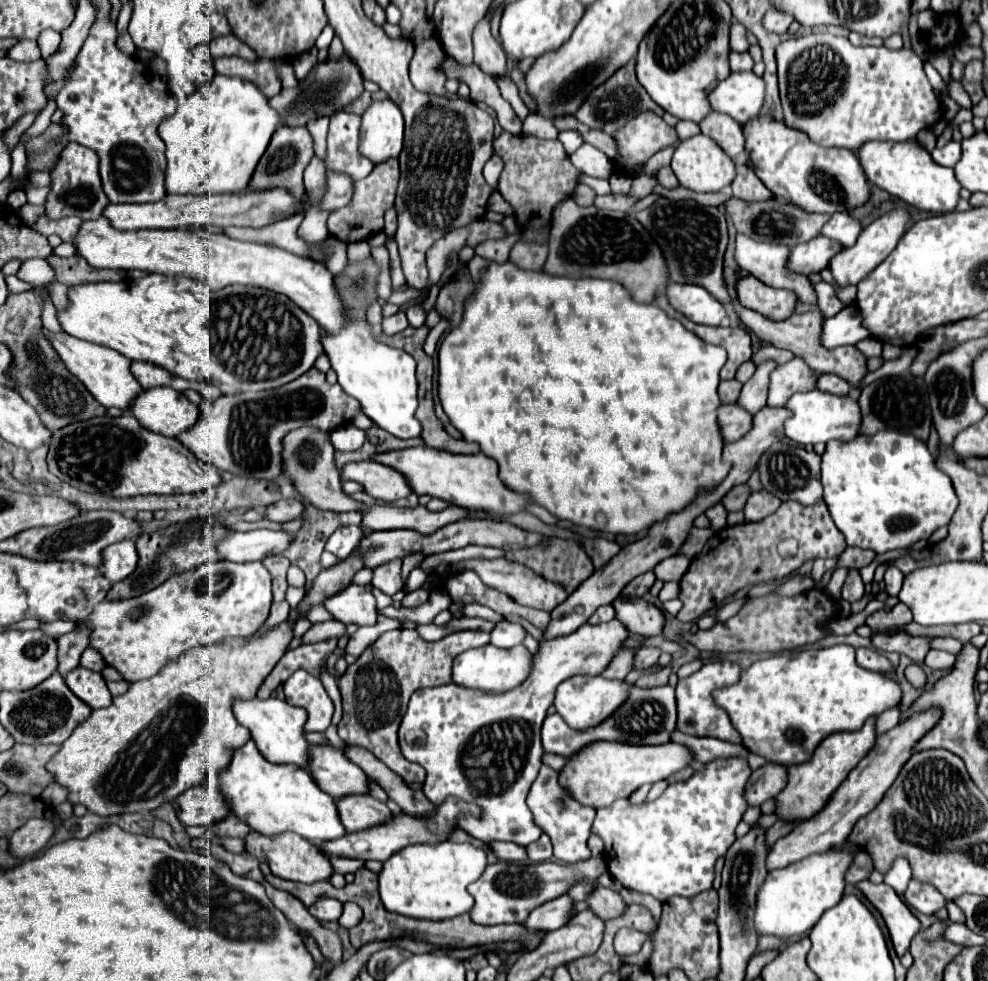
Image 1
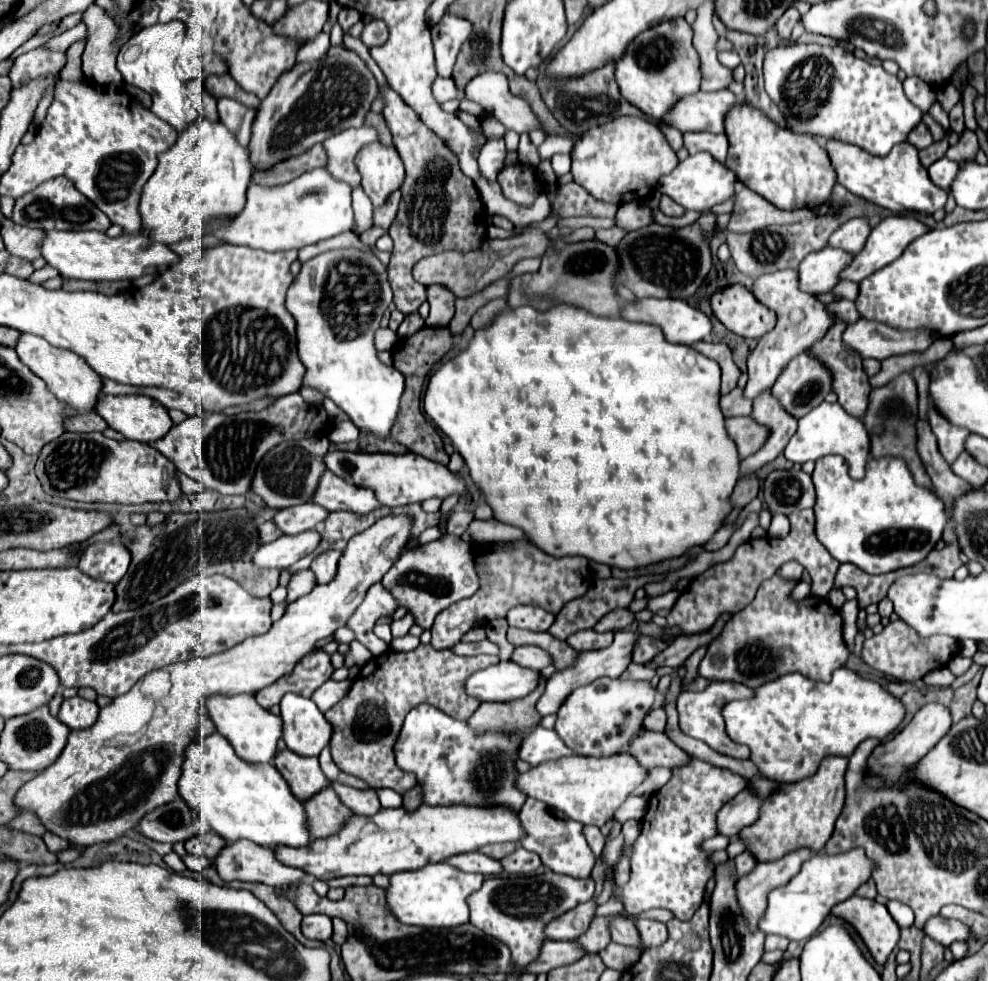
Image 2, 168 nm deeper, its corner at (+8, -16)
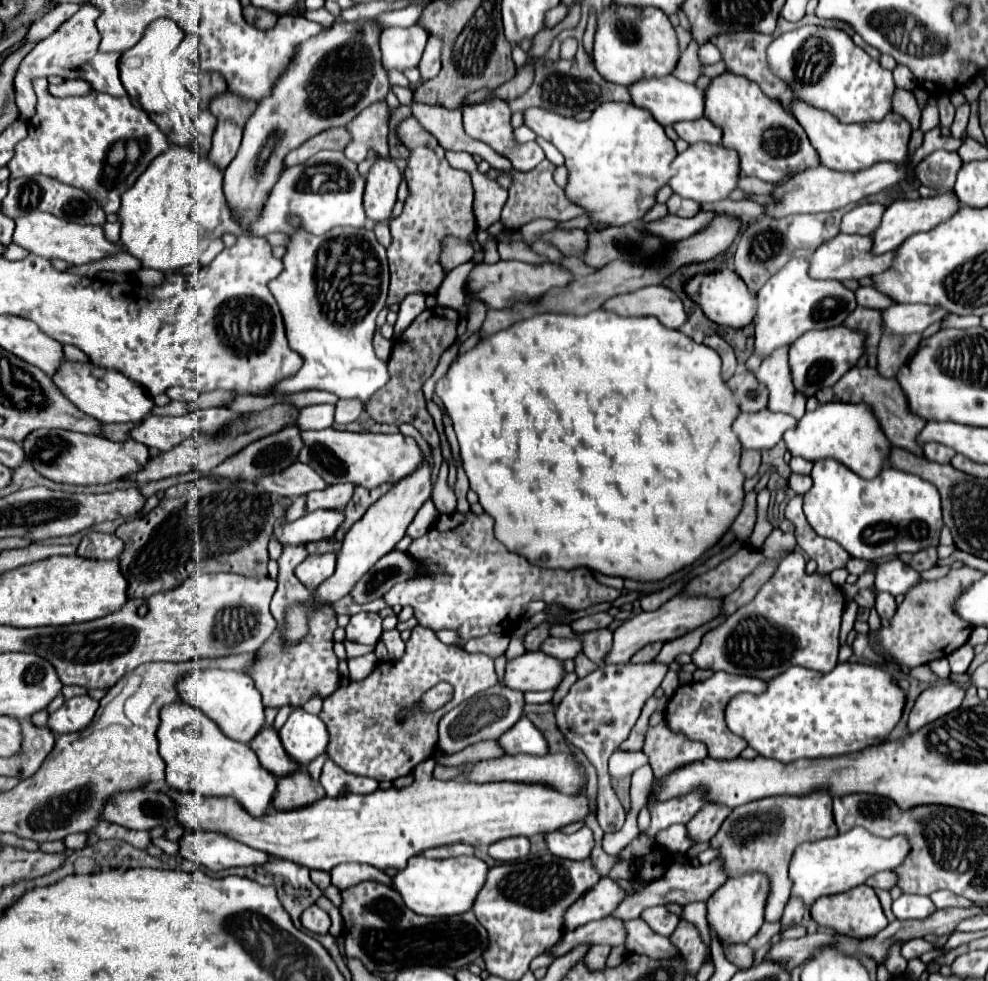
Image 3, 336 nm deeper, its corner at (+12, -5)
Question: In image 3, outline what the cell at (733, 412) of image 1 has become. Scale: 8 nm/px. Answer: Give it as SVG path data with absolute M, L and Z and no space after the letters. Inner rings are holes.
M768 409L740 413L732 423L732 429L744 449L770 449L782 439L784 431L792 427L796 427L794 417L786 413L772 413Z

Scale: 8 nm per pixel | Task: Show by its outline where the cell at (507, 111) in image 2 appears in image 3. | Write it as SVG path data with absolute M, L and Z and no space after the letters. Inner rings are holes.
M604 103L586 121L528 107L524 109L524 125L554 143L564 155L568 167L566 195L576 205L590 209L594 223L626 225L640 221L656 203L656 191L670 179L670 163L676 157L674 143L648 111L632 103Z

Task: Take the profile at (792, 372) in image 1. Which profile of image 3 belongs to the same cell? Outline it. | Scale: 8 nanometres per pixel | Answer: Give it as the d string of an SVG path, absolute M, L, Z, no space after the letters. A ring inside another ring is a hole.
M844 325L822 331L808 331L802 337L798 337L788 351L788 365L796 391L802 393L804 397L812 397L816 395L818 389L832 387L850 367L858 363L860 355L864 353L862 341L864 337L860 333L850 331Z

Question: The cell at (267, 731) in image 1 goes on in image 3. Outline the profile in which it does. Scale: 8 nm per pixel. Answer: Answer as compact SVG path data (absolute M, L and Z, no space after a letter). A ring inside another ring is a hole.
M204 669L192 671L178 683L178 695L182 703L202 709L218 727L234 741L250 743L256 733L264 727L264 705L260 693L254 687L254 681L238 671L222 671L222 669Z

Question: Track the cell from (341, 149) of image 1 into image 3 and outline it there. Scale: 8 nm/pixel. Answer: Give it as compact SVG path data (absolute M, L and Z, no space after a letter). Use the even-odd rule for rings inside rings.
M378 101L370 105L368 109L360 111L348 125L350 131L350 143L344 149L344 155L350 157L350 161L360 163L366 159L368 151L376 151L382 157L388 157L388 105L386 101Z

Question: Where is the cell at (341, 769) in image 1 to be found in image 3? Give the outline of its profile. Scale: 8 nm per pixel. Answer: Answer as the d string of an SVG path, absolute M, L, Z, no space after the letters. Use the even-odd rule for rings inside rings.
M264 725L264 729L252 739L250 747L258 755L260 763L276 777L284 777L300 769L300 765L294 759L290 759L290 755L284 751L278 731L272 729L270 725Z

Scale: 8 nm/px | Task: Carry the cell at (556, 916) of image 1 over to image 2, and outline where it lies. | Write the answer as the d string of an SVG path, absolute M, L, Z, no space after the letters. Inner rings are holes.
M588 900L584 904L578 904L576 908L566 912L564 916L552 920L552 924L548 924L548 928L546 928L548 938L550 940L576 940L576 938L580 938L588 930L596 908L598 908L596 900Z

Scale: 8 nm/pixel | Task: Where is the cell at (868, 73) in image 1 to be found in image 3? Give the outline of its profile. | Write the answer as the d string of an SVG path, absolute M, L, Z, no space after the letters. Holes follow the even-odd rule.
M804 25L782 33L766 49L768 69L790 85L796 99L832 113L842 123L880 123L892 111L896 83L892 71L884 69L862 47L840 29Z

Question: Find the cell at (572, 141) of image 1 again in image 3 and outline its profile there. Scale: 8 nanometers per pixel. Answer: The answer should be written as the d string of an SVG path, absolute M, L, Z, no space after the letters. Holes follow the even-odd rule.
M536 139L536 143L544 149L544 153L546 153L546 159L550 161L550 163L554 163L554 165L564 165L564 157L562 157L562 153L552 145L552 143L548 143L548 141L544 141L544 139Z

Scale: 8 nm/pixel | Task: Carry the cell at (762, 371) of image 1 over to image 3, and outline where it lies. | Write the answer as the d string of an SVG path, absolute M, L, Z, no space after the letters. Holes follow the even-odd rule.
M792 259L784 269L772 275L758 291L758 315L754 335L754 355L766 359L774 349L790 345L802 333L810 329L828 329L844 321L844 317L856 309L854 293L840 281L816 281L808 277L808 261Z

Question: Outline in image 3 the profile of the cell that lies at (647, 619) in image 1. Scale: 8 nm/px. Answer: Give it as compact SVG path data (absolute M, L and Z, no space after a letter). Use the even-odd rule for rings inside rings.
M662 643L646 645L644 649L640 649L640 651L630 659L630 663L648 663L648 661L652 661L652 659L660 653L660 649L662 649Z

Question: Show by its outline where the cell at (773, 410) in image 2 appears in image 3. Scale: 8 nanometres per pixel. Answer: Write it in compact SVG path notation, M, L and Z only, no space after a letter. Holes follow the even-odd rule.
M788 347L776 349L766 361L762 361L760 369L756 371L756 379L766 385L768 389L768 409L788 413L796 419L804 415L806 399L804 395L798 395L790 369L788 369Z

